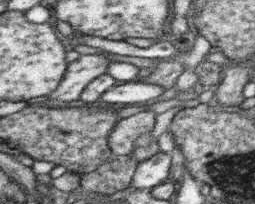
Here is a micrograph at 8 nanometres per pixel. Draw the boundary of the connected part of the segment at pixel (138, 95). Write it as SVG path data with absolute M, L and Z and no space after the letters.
M124 82L117 87L107 89L99 99L104 104L111 104L113 106L122 105L141 105L149 100L159 99L166 94L161 87L157 85L150 85L139 82Z

